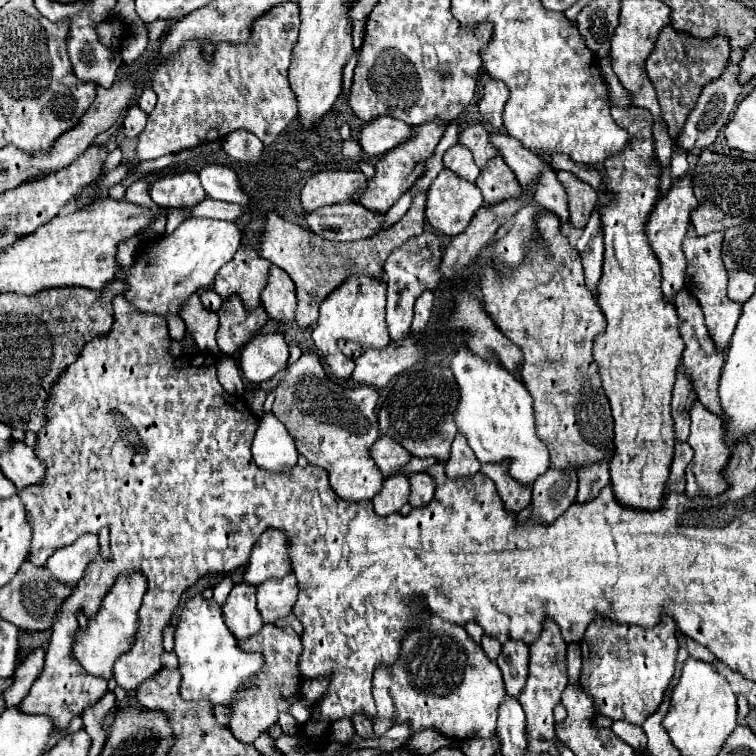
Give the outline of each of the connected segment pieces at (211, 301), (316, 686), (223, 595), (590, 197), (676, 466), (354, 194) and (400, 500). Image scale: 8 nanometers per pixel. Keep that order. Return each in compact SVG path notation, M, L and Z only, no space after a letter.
M205 290L205 292L201 292L201 302L203 302L205 308L215 310L215 312L217 312L217 310L221 308L221 304L223 304L221 296L217 296L215 290Z
M321 678L321 680L305 680L303 686L301 686L301 692L303 696L313 704L321 698L321 694L327 690L327 680Z
M223 578L223 580L213 588L213 592L215 592L213 598L215 598L219 604L225 604L231 588L233 588L233 580L231 580L231 578Z
M559 170L557 172L559 182L563 184L569 200L569 222L573 228L583 228L591 216L591 212L597 206L597 192L589 184L577 180L573 172Z
M677 442L677 444L675 444L673 462L671 462L671 476L669 476L669 480L667 480L667 486L669 486L671 482L681 480L681 478L685 476L685 468L687 468L687 464L691 462L691 458L693 458L691 446L689 446L687 442Z
M327 170L311 176L301 190L301 206L305 214L321 206L337 202L359 202L367 188L367 178L361 170Z
M399 474L399 476L387 478L381 492L373 498L375 512L379 516L399 512L403 506L409 504L409 494L411 494L411 484L409 484L407 476Z

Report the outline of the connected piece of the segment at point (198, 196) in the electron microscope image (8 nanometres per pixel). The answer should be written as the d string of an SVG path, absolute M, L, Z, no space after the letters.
M185 172L181 176L157 178L149 190L153 202L163 208L171 206L195 206L205 198L205 190L195 172Z

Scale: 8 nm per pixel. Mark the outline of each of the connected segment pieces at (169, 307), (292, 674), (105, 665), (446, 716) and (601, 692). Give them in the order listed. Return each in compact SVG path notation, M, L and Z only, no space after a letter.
M185 218L173 234L163 236L153 244L153 250L139 252L135 264L123 268L119 264L119 278L125 280L125 300L139 312L181 316L181 306L191 294L205 290L213 284L217 270L227 264L241 242L241 230L233 222L209 218Z
M263 624L263 628L255 636L241 640L239 644L247 652L263 652L265 656L265 666L255 676L255 688L249 688L247 692L243 692L237 704L233 704L233 718L227 724L241 742L249 744L261 732L265 732L277 722L279 710L287 710L287 706L291 706L301 696L299 692L301 676L297 670L297 658L301 654L301 640L289 626L279 628L275 624Z
M125 572L117 578L109 594L105 596L101 610L93 620L89 620L87 630L79 630L73 644L73 654L89 674L111 678L113 662L117 656L129 650L133 636L137 632L137 610L145 594L145 576L141 572Z
M437 616L425 620L417 632L405 636L399 660L393 666L379 666L373 678L373 698L377 704L377 724L373 726L375 734L381 736L395 722L409 720L413 730L437 728L441 734L457 738L493 738L497 724L497 710L505 698L505 684L501 680L501 670L491 662L483 648L475 644L463 626L441 620Z
M663 618L659 626L655 628L641 628L629 624L615 624L611 620L595 620L583 640L581 640L581 652L583 652L583 666L579 684L589 696L593 698L595 710L603 716L609 716L611 720L625 720L637 726L643 726L643 722L659 708L663 702L665 690L675 674L675 662L677 662L677 626L671 618Z

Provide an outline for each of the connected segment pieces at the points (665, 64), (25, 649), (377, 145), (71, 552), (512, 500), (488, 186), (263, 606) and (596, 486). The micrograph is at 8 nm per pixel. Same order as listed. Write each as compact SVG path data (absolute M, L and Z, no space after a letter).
M665 26L661 30L661 36L657 36L653 56L649 56L645 70L657 90L661 116L669 126L671 138L677 138L681 134L689 112L695 108L701 88L721 74L727 60L729 60L729 40L725 36L713 36L709 40L699 40L689 34L681 34L673 30L671 26Z
M21 630L19 632L21 658L25 658L29 652L33 652L39 646L45 648L49 644L49 636L51 636L51 630L43 630L43 632L27 632L27 630Z
M381 116L361 128L359 144L367 156L381 156L397 148L397 144L403 144L411 136L411 130L413 126L403 124L397 118Z
M85 534L77 542L57 550L45 564L55 580L73 586L85 572L87 564L99 552L99 538L95 534Z
M481 464L481 470L479 472L483 472L485 476L489 476L495 482L497 492L503 498L507 510L519 512L519 510L523 510L531 502L531 488L533 486L517 484L505 472L505 464Z
M495 156L493 160L487 162L487 168L481 170L477 182L475 182L487 204L499 204L509 198L517 198L523 190L511 172L511 168L503 162L501 156Z
M293 572L281 580L265 580L257 586L257 608L263 616L263 622L275 622L291 614L293 604L297 602L299 584Z
M599 462L591 464L579 470L579 492L577 492L577 502L589 502L599 496L599 492L609 484L609 464Z

